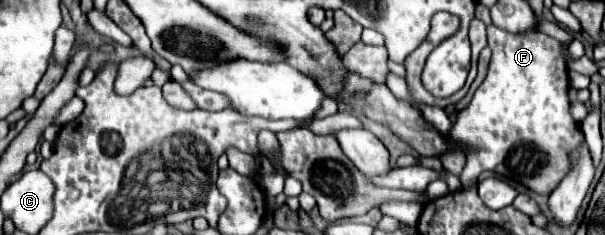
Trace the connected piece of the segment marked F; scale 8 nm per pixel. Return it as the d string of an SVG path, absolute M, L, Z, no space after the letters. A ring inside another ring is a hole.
M493 23L487 27L487 37L493 51L489 73L475 91L471 103L463 111L459 111L457 121L449 131L453 141L459 143L467 155L461 181L469 183L471 179L477 179L481 171L493 171L503 179L525 185L537 195L549 195L555 191L555 185L559 185L559 181L563 181L563 177L571 171L569 153L577 151L579 145L583 145L583 131L569 109L571 103L567 63L561 53L559 41L539 31L517 35L507 33Z

